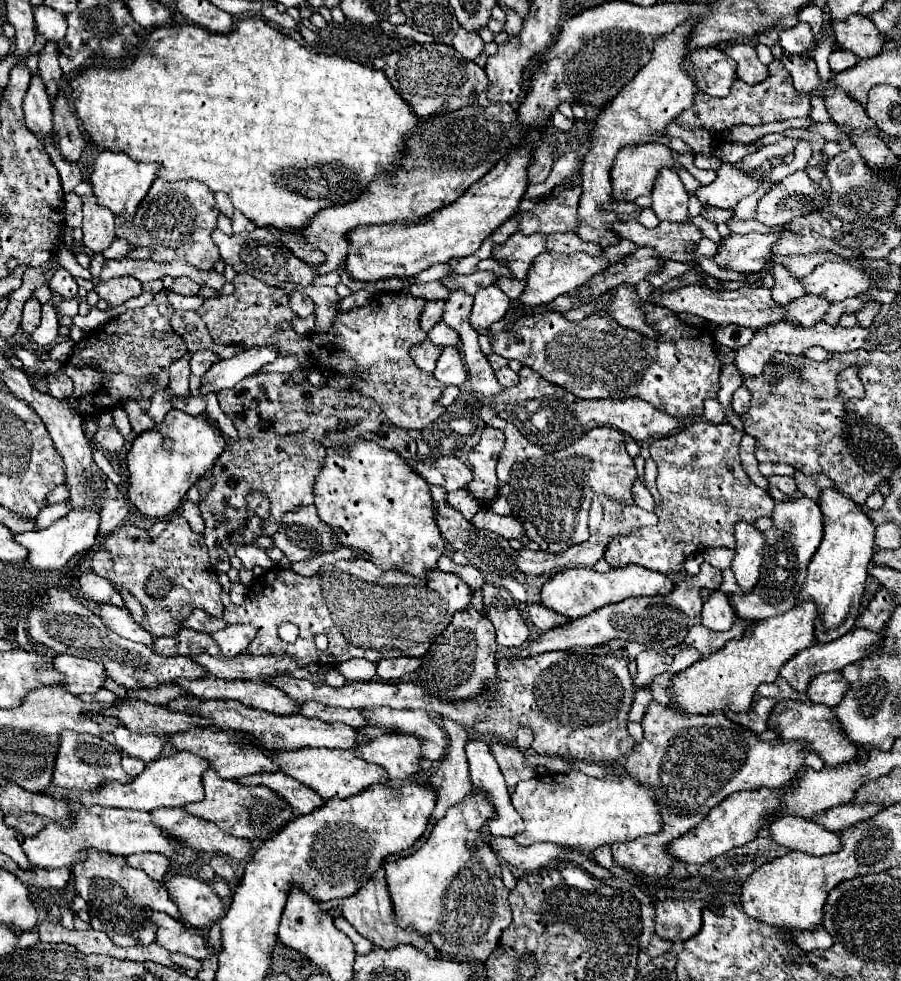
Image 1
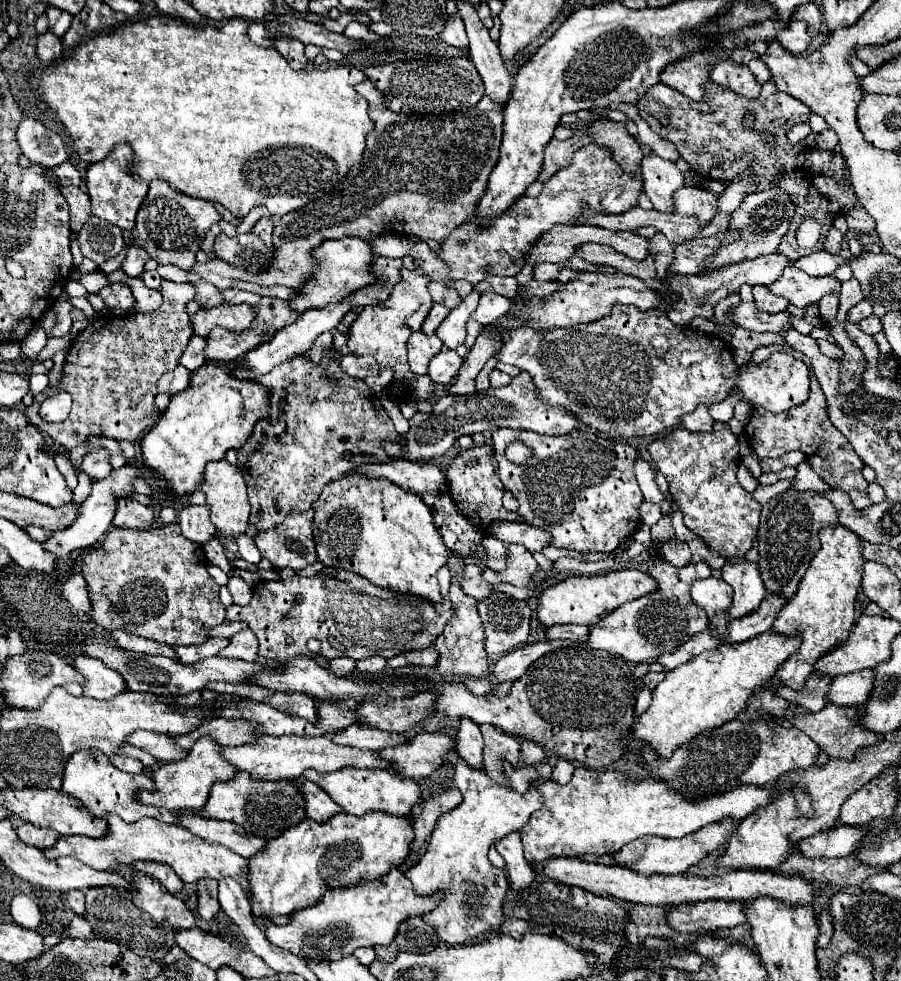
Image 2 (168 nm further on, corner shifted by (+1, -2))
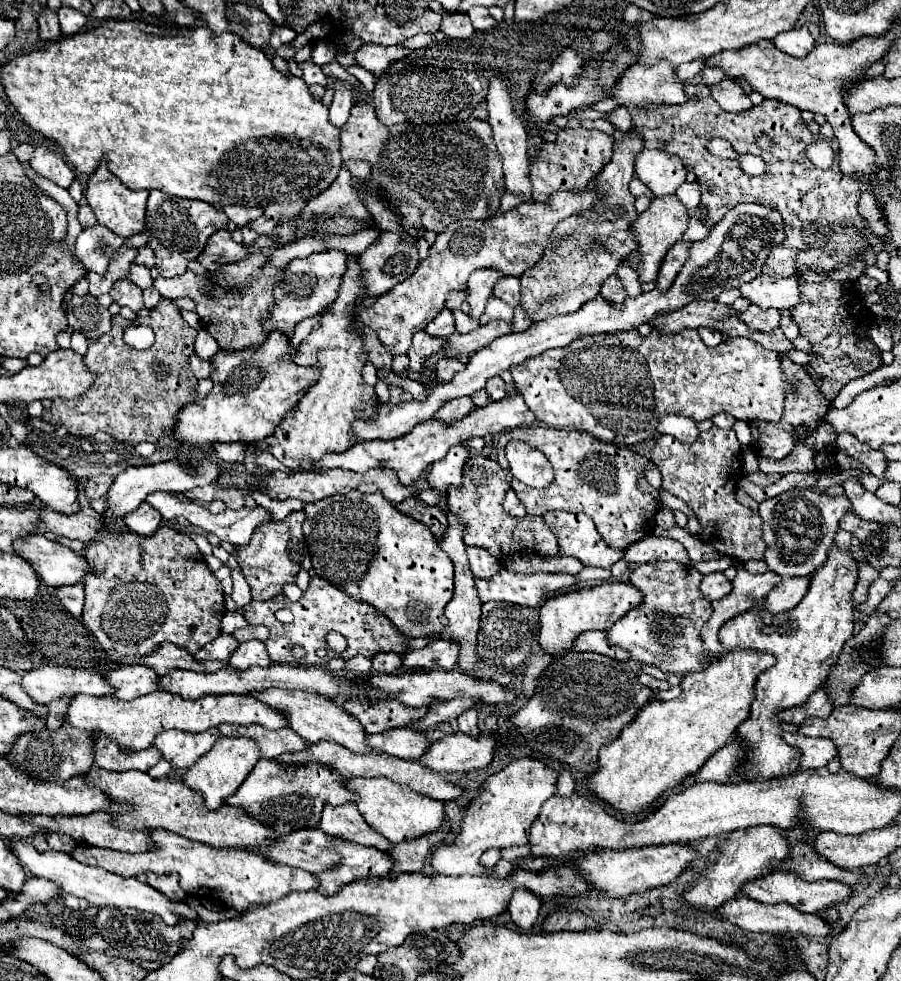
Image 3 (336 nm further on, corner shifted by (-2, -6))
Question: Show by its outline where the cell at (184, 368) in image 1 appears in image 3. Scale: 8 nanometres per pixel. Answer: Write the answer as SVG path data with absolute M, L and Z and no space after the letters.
M199 328L199 334L197 334L197 340L195 340L195 354L203 360L209 360L213 358L213 354L219 350L217 346L217 340L205 330L205 328Z

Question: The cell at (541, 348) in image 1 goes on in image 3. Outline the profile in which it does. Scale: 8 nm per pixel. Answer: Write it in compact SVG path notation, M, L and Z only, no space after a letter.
M637 328L597 334L587 338L577 338L569 346L545 350L543 354L529 358L517 366L509 368L513 372L513 382L523 394L525 404L545 422L549 428L581 430L603 442L617 446L631 446L653 438L657 434L657 424L667 414L691 416L697 422L713 418L719 412L729 412L737 420L769 420L779 422L783 418L785 400L795 392L795 386L787 380L779 354L765 350L749 338L729 338L715 348L703 344L697 330L683 330L679 334L663 334L653 330L643 338Z

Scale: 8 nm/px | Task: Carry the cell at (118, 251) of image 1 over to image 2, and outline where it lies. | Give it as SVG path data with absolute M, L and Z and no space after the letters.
M128 246L128 254L122 262L122 270L128 274L128 276L138 276L148 260L148 252L142 250L140 246Z

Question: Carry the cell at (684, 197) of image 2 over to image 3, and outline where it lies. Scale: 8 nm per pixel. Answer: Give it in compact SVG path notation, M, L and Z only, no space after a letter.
M673 194L673 196L667 196L667 198L653 198L651 206L647 212L639 214L637 222L633 224L633 230L637 234L637 240L639 240L639 252L643 254L643 266L641 268L635 268L637 274L639 274L639 282L651 282L657 278L659 274L659 268L663 264L663 258L667 254L667 250L679 242L689 226L689 210L687 206L681 204L681 200Z

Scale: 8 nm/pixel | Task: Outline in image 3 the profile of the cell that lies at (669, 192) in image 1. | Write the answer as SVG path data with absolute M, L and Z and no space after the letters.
M641 150L635 162L637 178L653 192L655 198L675 194L685 182L685 166L677 156L661 150Z

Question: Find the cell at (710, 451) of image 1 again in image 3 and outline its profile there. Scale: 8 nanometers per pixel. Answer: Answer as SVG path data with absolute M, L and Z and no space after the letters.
M713 426L711 430L701 432L699 442L693 444L681 444L675 436L661 436L651 450L651 462L661 470L663 488L693 508L701 524L699 538L705 544L709 542L719 554L739 562L763 560L763 550L767 546L761 538L761 518L735 500L735 462L739 462L739 452L741 444L735 430Z

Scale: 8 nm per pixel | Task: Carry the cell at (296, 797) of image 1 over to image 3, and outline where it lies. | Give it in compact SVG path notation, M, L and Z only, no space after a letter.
M353 802L341 806L325 804L319 828L331 836L341 836L345 840L361 842L365 846L375 846L385 852L391 850L391 842L387 842L379 832L371 830L371 826L363 820L363 816L359 814Z

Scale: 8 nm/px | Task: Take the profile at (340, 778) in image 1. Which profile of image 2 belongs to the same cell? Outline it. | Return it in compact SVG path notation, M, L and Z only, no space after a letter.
M344 768L338 772L328 772L328 774L320 774L314 770L306 770L304 778L318 784L322 790L326 790L340 806L344 812L354 814L354 816L362 816L370 810L380 810L392 816L408 816L414 804L420 804L422 792L416 780L406 780L400 778L394 772L388 770L358 770L358 768Z

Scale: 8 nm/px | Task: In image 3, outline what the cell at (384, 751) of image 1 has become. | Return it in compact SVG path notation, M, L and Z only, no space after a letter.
M457 732L431 742L431 746L417 762L441 774L469 772L485 768L493 760L493 752L497 746L499 740L495 738L487 738L483 734L481 738L471 738L467 734Z

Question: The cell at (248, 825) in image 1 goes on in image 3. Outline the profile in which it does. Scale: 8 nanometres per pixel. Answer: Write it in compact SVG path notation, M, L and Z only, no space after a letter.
M261 758L255 768L249 772L245 782L225 800L225 806L243 808L263 826L267 826L273 834L283 836L293 830L315 828L319 824L319 814L325 802L329 804L345 804L353 802L351 792L345 788L343 776L339 776L333 768L321 764L307 764L307 766L285 766L277 760Z

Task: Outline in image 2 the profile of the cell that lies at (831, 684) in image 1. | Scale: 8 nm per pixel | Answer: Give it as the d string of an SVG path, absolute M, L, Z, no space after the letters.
M860 670L850 672L844 676L836 676L830 686L828 700L836 706L858 706L866 704L872 692L874 684L874 672L872 670Z

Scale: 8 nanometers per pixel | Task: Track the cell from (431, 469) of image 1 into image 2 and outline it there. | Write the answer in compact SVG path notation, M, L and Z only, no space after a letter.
M392 460L384 464L364 464L346 474L360 474L364 478L388 478L402 490L422 494L422 492L448 492L444 472L436 464L428 462L408 462L408 460Z

